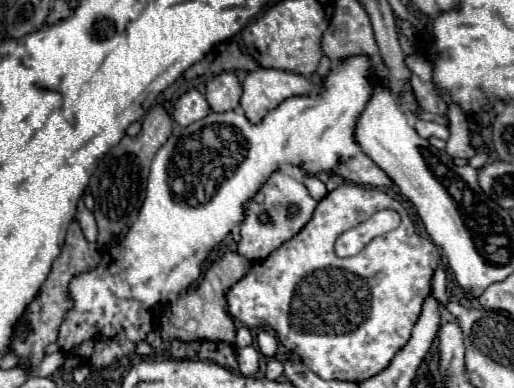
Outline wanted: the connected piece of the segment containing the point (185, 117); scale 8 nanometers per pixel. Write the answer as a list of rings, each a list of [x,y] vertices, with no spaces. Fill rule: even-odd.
[[[191,89],[191,91],[187,91],[183,97],[179,97],[179,101],[175,103],[173,119],[175,119],[181,127],[187,127],[187,125],[191,125],[191,123],[195,123],[195,121],[207,117],[209,111],[211,111],[211,109],[209,109],[205,97],[203,97],[199,91]]]

